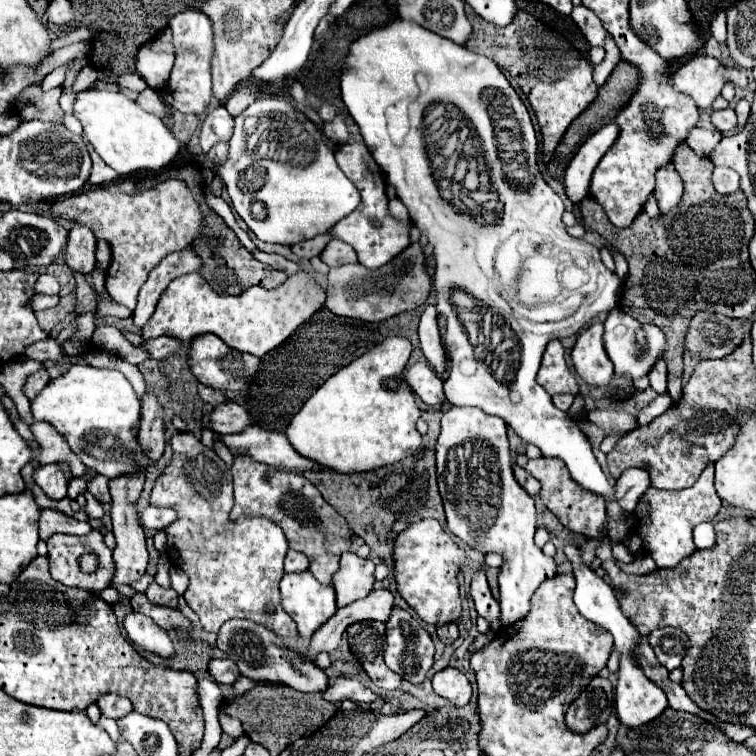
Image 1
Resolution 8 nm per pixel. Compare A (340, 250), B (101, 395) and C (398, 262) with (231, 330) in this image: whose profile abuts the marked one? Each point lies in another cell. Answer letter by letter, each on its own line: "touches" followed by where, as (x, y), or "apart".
A: apart
B: apart
C: touches (325, 298)

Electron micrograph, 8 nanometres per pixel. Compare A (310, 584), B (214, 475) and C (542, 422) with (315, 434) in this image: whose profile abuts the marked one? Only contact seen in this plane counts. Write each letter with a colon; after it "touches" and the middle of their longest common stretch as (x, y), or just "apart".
A: apart
B: apart
C: apart

